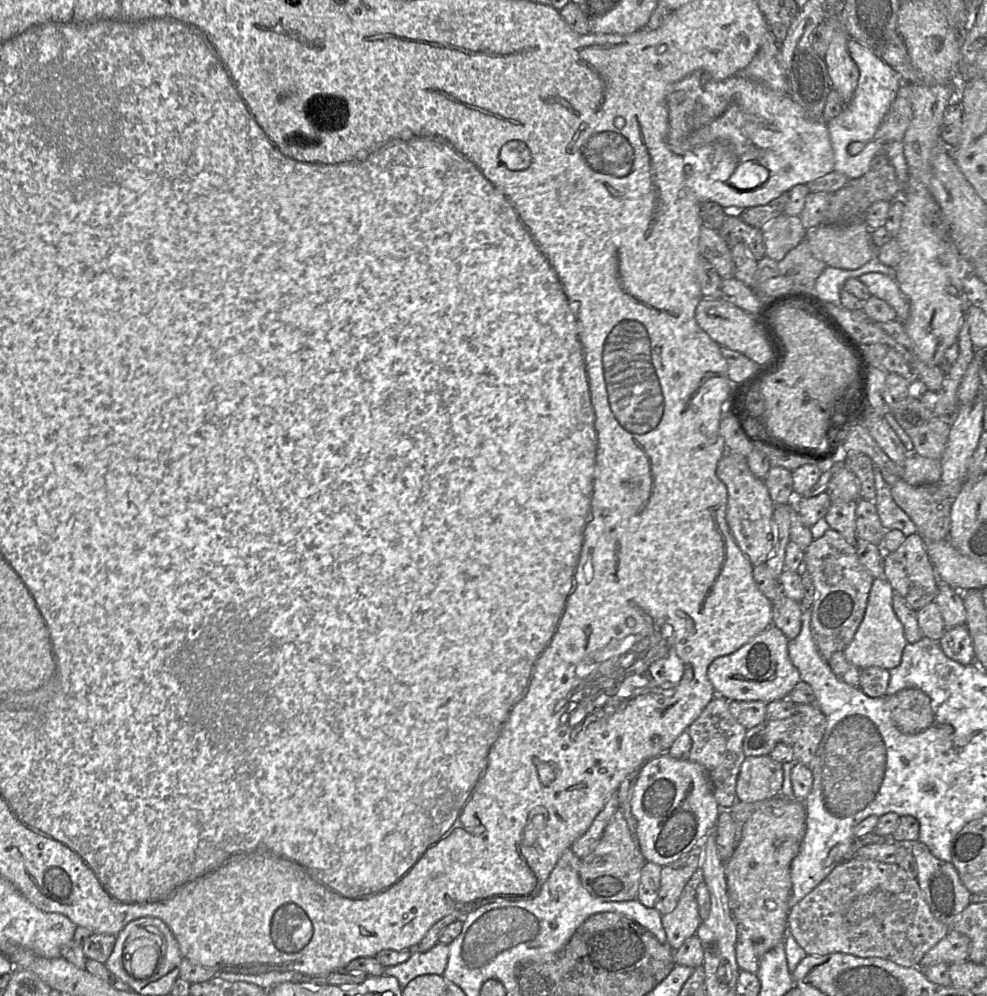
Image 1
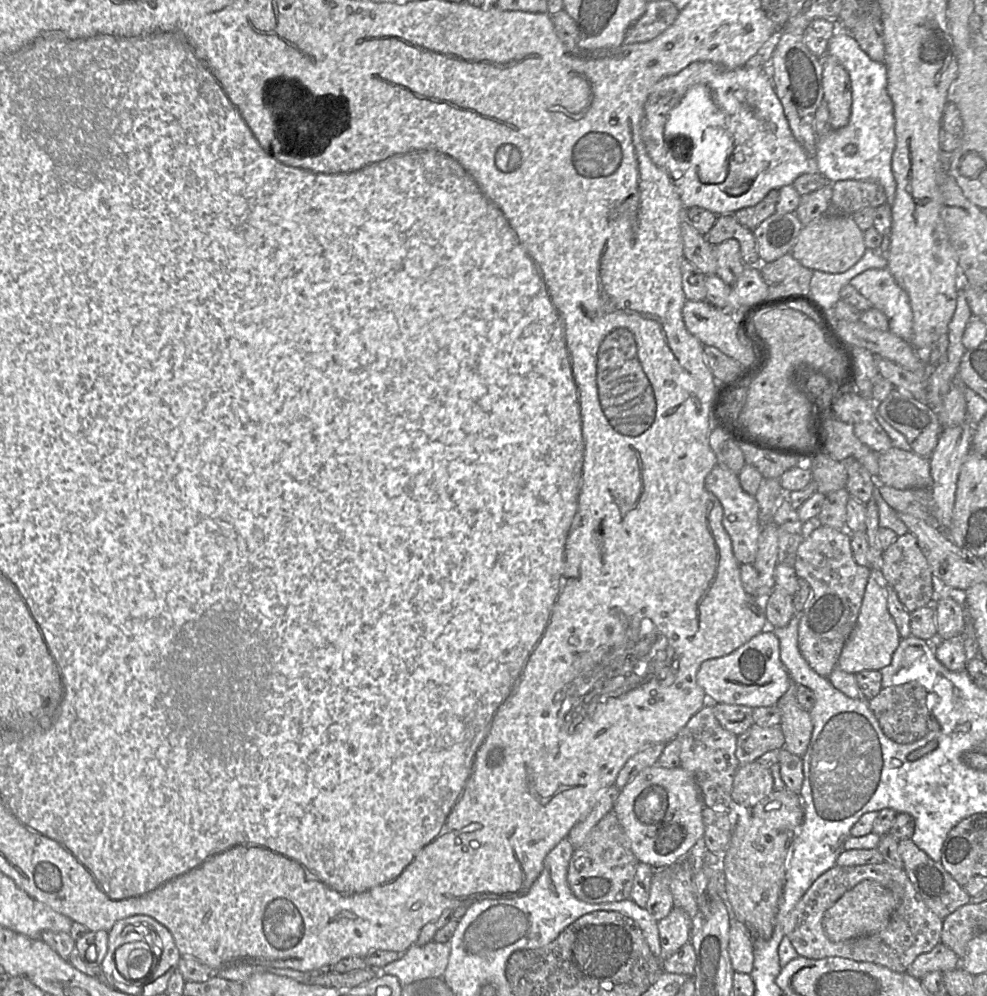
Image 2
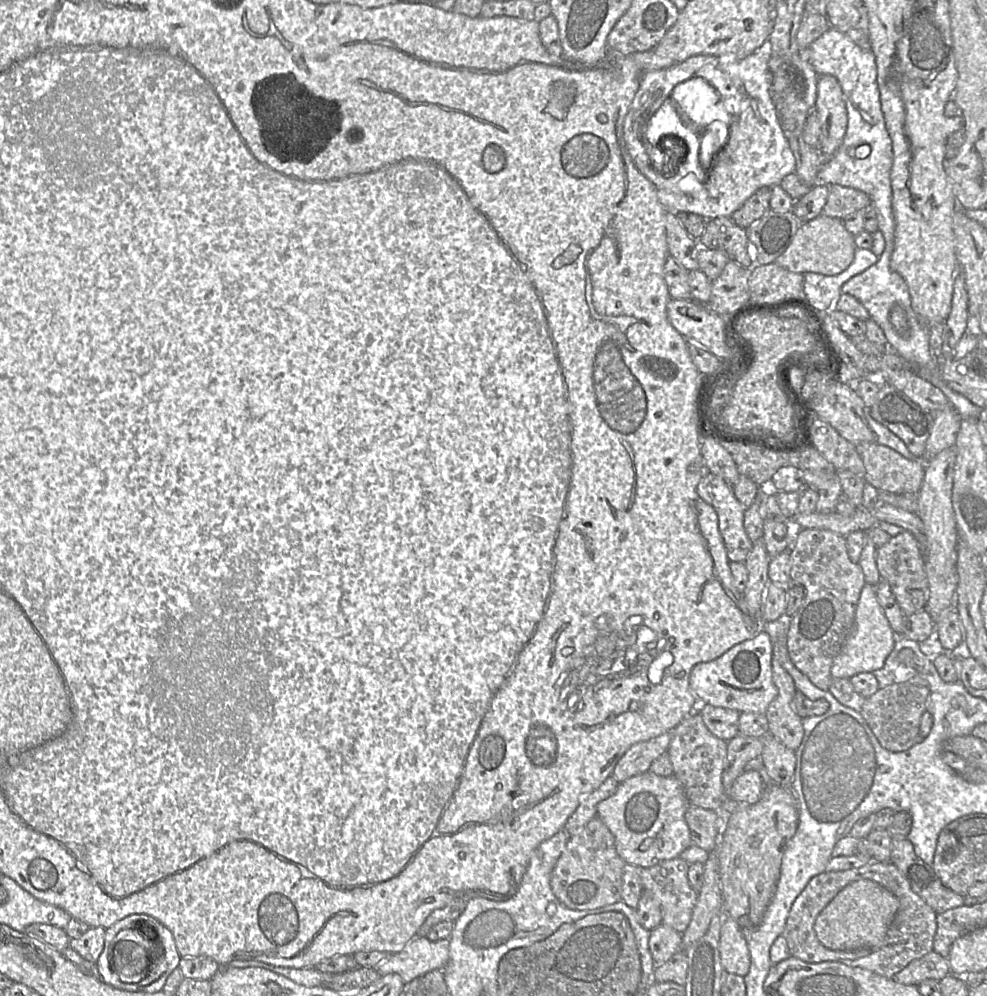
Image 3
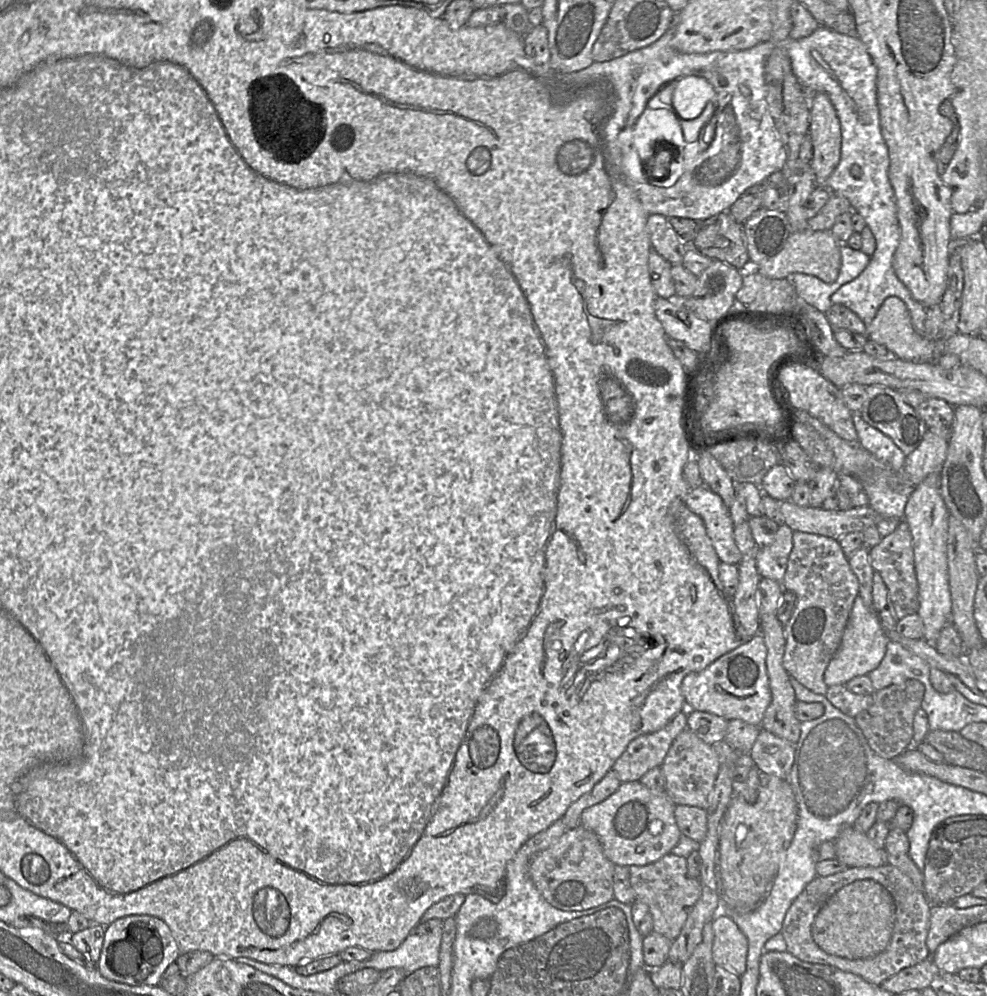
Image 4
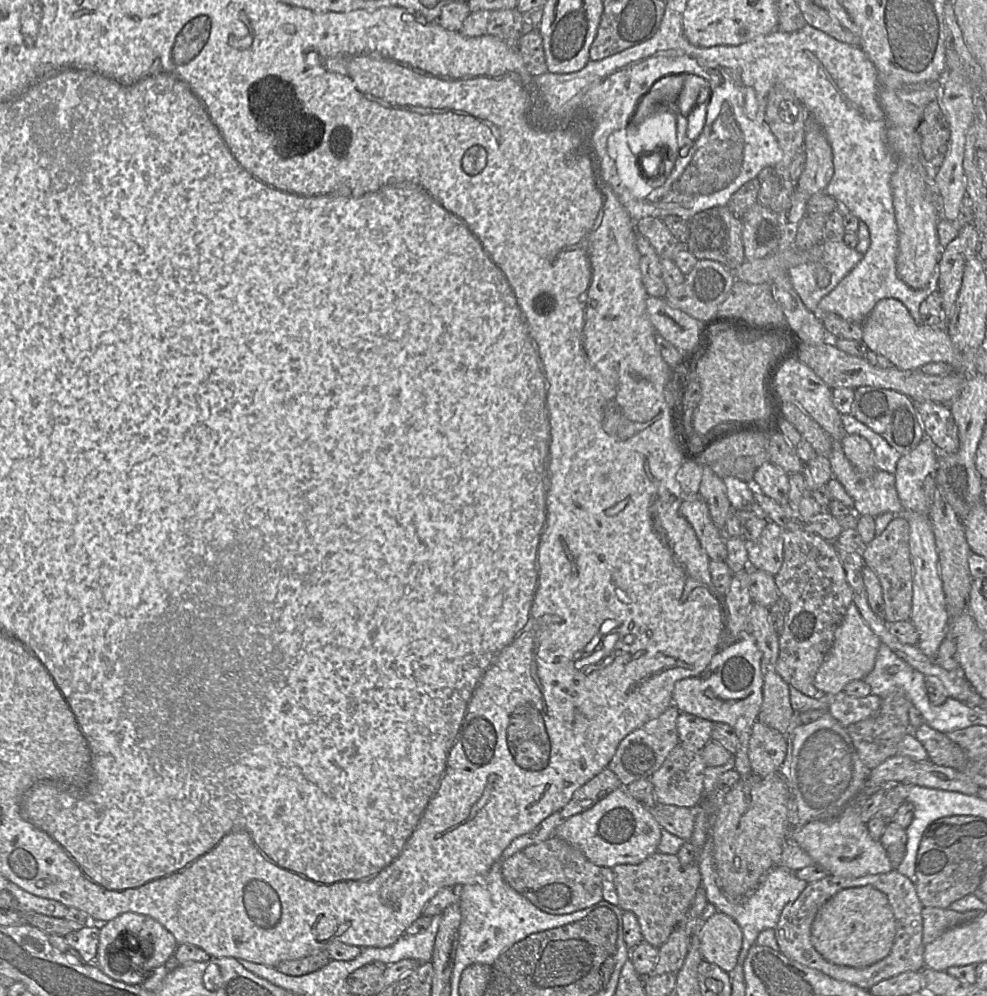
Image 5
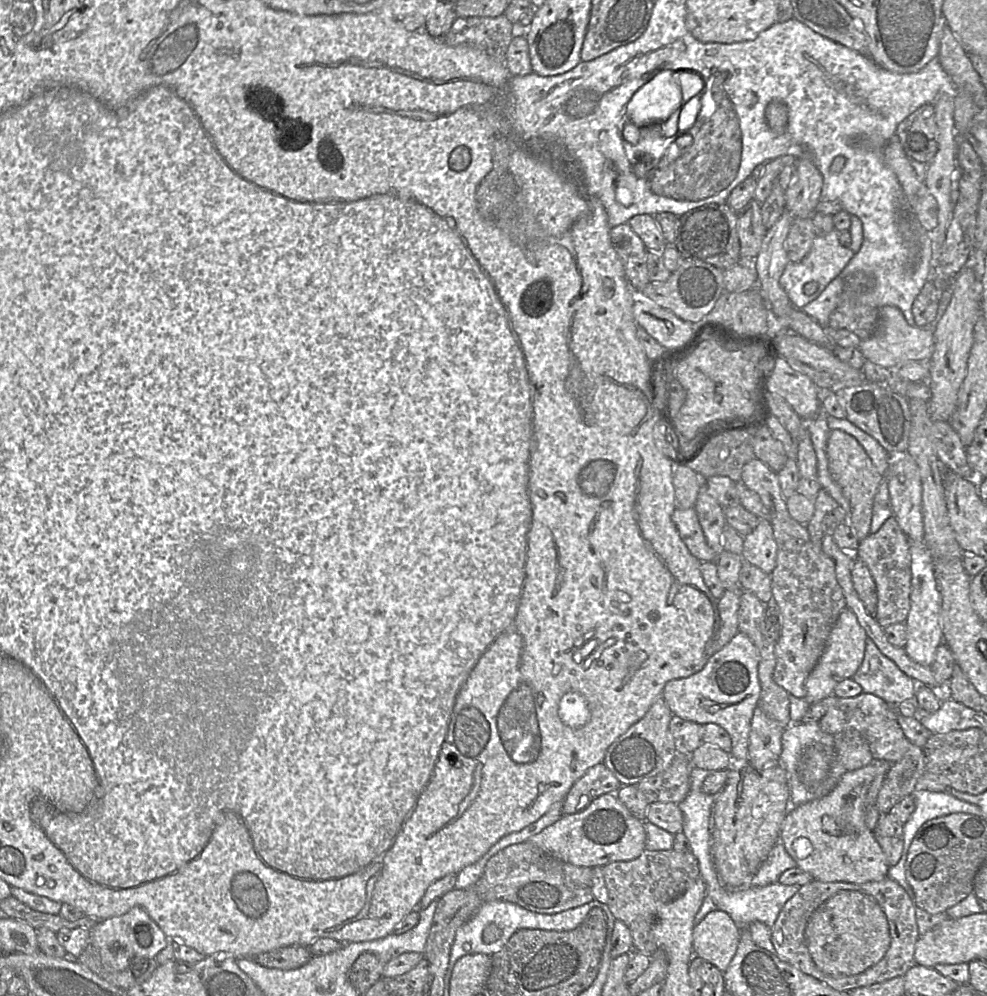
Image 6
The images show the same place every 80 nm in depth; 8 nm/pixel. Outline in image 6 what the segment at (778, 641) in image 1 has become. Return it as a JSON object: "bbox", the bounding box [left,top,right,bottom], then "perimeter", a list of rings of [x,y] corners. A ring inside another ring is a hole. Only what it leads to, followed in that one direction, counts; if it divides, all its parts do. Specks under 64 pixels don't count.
{"bbox":[662,631,760,770],"perimeter":[[[739,631],[721,650],[714,653],[697,673],[666,683],[662,699],[674,716],[701,725],[715,723],[724,728],[732,741],[734,758],[726,770],[740,770],[748,762],[750,724],[760,697],[759,654],[749,637]]]}

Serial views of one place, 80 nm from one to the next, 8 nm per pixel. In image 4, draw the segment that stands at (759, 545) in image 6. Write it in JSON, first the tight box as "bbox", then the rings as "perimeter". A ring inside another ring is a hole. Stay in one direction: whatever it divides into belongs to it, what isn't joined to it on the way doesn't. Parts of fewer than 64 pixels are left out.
{"bbox":[756,524,793,583],"perimeter":[[[780,524],[774,541],[768,546],[756,548],[757,570],[762,577],[781,583],[793,546],[793,532],[786,524]]]}

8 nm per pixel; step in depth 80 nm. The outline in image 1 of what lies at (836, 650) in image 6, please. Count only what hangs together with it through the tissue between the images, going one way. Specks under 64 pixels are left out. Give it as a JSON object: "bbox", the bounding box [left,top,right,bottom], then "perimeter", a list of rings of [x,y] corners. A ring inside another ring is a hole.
{"bbox":[843,578,908,670],"perimeter":[[[885,578],[873,579],[864,617],[853,639],[843,650],[847,661],[859,669],[876,666],[891,670],[901,663],[908,642],[903,626],[893,611],[892,596],[893,588]]]}

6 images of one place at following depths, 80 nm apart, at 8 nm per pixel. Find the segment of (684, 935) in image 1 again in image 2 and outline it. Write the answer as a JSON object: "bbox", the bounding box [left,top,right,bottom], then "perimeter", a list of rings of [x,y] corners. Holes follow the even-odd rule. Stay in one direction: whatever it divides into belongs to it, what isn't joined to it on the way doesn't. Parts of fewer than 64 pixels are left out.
{"bbox":[658,908,694,958],"perimeter":[[[673,908],[667,917],[658,921],[661,956],[668,958],[690,941],[694,920],[679,908]]]}

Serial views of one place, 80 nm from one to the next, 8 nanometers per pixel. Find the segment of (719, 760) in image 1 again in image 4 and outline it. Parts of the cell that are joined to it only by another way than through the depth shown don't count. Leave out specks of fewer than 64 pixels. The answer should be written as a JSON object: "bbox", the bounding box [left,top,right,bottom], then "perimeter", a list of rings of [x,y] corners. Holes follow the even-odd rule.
{"bbox":[660,727,720,809],"perimeter":[[[687,727],[674,739],[663,763],[660,765],[665,777],[664,791],[676,805],[707,809],[720,769],[720,761],[711,744],[702,741]]]}

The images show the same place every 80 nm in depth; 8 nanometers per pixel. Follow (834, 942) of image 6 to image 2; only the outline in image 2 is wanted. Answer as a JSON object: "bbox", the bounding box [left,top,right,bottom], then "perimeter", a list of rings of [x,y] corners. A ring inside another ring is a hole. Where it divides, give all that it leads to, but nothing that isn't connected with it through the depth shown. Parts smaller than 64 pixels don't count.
{"bbox":[823,880,898,942],"perimeter":[[[863,880],[847,891],[823,917],[823,929],[829,940],[840,942],[873,935],[883,930],[898,907],[898,897],[873,880]]]}

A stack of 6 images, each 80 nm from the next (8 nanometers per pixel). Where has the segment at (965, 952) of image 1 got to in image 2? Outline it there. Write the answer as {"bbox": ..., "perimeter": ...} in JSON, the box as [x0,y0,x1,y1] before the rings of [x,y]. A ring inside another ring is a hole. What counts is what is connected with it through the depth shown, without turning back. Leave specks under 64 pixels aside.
{"bbox":[906,943,960,980],"perimeter":[[[938,943],[931,951],[919,955],[908,967],[906,973],[921,980],[927,973],[942,973],[959,967],[960,957],[949,947]]]}

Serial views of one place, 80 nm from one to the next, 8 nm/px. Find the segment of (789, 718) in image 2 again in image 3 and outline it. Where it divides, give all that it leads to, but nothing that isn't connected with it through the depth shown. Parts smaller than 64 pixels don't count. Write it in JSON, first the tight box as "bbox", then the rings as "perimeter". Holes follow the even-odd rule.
{"bbox":[765,657,804,751],"perimeter":[[[772,657],[771,666],[777,695],[765,712],[769,726],[768,732],[786,747],[795,751],[804,736],[802,718],[794,710],[795,684],[777,657]]]}

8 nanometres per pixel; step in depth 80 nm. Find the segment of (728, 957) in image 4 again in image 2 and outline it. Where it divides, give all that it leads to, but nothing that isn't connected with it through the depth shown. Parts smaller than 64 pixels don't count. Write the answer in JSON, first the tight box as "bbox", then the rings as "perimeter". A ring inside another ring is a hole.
{"bbox":[728,919,754,974],"perimeter":[[[730,919],[728,953],[735,972],[750,974],[753,969],[754,951],[744,926]]]}

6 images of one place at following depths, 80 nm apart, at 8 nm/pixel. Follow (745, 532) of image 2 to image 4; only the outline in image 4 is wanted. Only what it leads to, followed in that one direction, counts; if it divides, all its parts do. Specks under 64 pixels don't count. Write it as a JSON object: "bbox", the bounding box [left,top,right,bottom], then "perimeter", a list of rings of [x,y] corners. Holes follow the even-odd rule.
{"bbox":[685,485,743,565],"perimeter":[[[700,485],[689,491],[685,503],[702,518],[720,562],[738,565],[743,555],[734,540],[735,525],[729,507],[721,497],[707,486]]]}

